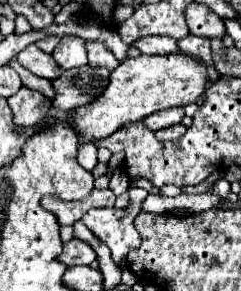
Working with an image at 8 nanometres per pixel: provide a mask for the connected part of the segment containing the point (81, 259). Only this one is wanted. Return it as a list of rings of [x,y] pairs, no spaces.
[[[71,239],[69,243],[63,245],[63,253],[57,259],[67,267],[73,267],[73,265],[89,265],[91,261],[97,259],[97,255],[87,243],[79,239]]]

